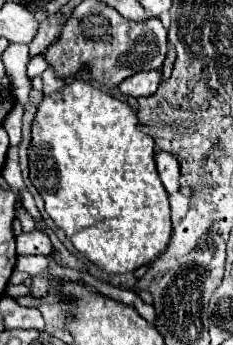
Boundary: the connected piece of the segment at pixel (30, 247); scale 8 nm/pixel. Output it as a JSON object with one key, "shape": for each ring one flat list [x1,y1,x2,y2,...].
{"shape":[[34,229,32,233,20,233,16,237,16,253,18,255,50,255,52,245,48,235]]}

